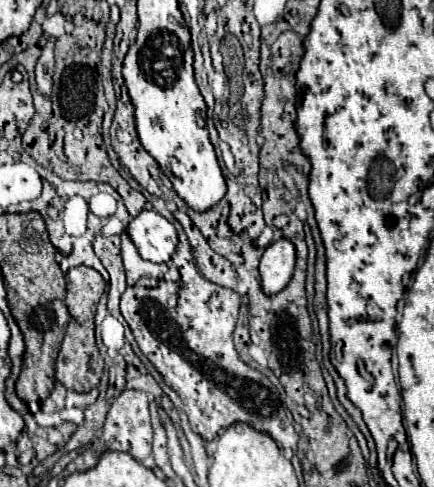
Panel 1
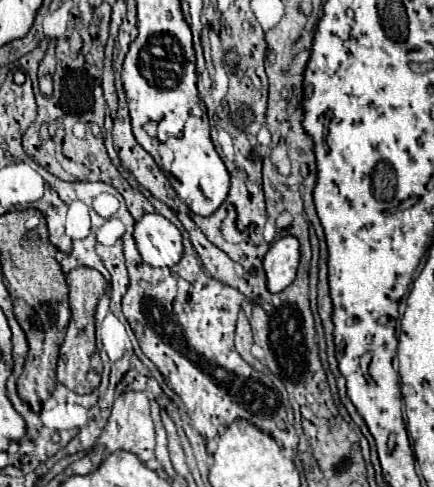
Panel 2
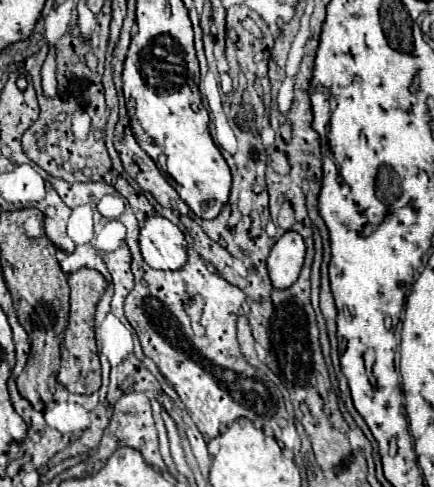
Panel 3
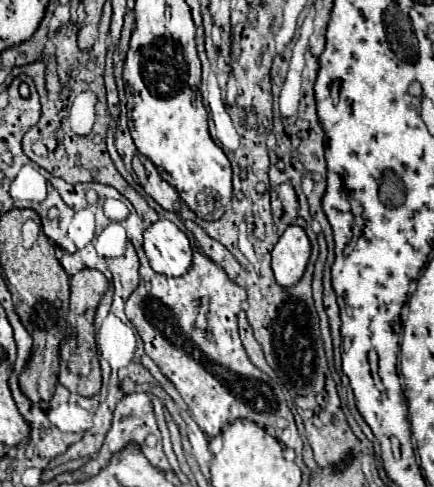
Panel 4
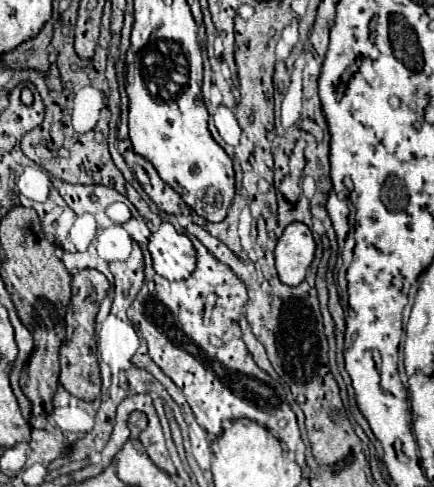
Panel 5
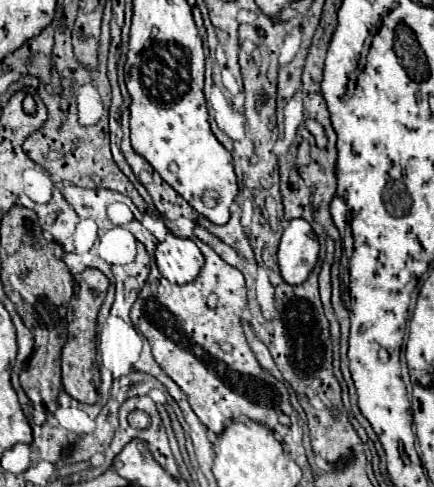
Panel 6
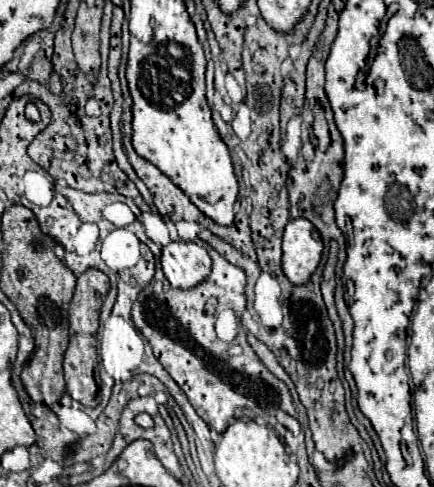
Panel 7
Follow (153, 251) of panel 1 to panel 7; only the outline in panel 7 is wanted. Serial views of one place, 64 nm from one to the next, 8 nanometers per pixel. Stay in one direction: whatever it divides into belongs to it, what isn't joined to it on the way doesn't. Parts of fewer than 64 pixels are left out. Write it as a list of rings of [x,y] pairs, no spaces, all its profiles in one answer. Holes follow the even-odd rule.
[[[170,242],[162,248],[162,270],[172,288],[188,290],[210,276],[212,258],[194,242]]]

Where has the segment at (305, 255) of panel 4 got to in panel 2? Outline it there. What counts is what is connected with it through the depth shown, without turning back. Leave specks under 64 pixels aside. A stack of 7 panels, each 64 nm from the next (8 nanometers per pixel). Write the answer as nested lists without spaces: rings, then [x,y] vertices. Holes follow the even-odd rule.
[[[282,236],[264,256],[264,270],[270,292],[282,292],[296,278],[300,264],[300,242],[296,236]]]

